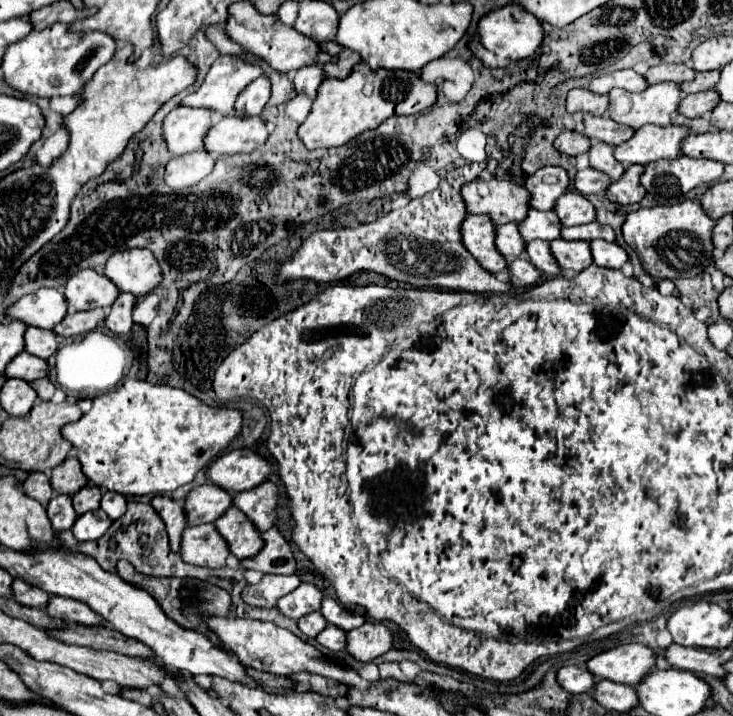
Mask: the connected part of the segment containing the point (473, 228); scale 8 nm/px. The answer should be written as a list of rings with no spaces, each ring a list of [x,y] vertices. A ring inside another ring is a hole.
[[[468,216],[464,218],[464,224],[460,226],[460,236],[464,240],[464,248],[476,256],[476,262],[496,274],[502,270],[508,270],[508,262],[494,246],[494,224],[488,216]]]

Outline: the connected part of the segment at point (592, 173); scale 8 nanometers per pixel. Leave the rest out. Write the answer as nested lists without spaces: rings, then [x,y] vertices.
[[[586,168],[586,170],[580,170],[572,182],[572,186],[588,196],[588,194],[596,194],[596,192],[604,192],[604,188],[608,188],[610,184],[610,178],[604,176],[602,172],[596,172],[594,168]]]

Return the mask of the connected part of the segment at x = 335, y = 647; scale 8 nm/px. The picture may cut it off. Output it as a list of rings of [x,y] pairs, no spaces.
[[[326,626],[316,636],[316,642],[322,644],[322,646],[326,646],[332,652],[338,652],[338,650],[344,650],[346,648],[346,634],[340,628],[336,628],[336,626]]]

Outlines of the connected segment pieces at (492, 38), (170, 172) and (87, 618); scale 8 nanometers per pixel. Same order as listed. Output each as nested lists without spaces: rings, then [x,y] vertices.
[[[506,4],[502,8],[488,12],[478,22],[478,40],[482,46],[482,50],[478,52],[478,58],[484,62],[484,66],[504,68],[510,62],[532,56],[544,40],[544,30],[542,30],[542,24],[536,20],[536,16],[522,10],[518,4]]]
[[[204,150],[188,152],[188,156],[174,156],[166,166],[164,180],[174,190],[190,188],[212,172],[216,160],[218,156],[212,156],[212,152]]]
[[[50,596],[46,612],[52,618],[60,618],[68,624],[82,624],[82,626],[100,626],[100,624],[104,624],[102,616],[96,614],[88,604],[76,602],[76,600],[70,600],[70,598]]]

